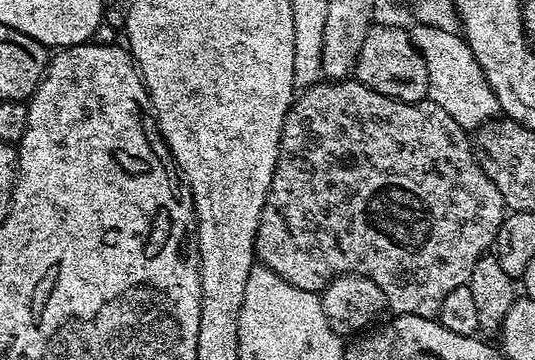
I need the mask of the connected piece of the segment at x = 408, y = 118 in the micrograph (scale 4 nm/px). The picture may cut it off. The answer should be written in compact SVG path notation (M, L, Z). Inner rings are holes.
M348 77L338 81L320 81L296 94L289 113L285 117L283 136L279 142L279 160L273 173L271 188L261 213L259 228L255 234L255 257L262 266L273 269L277 277L297 285L297 289L321 293L331 284L331 280L341 275L363 275L385 293L388 308L395 315L416 315L434 319L441 309L441 301L453 289L464 286L473 273L473 265L482 255L488 254L495 246L495 238L505 218L503 194L489 181L479 159L475 156L473 139L463 130L441 105L430 101L402 103L385 97L365 85Z

